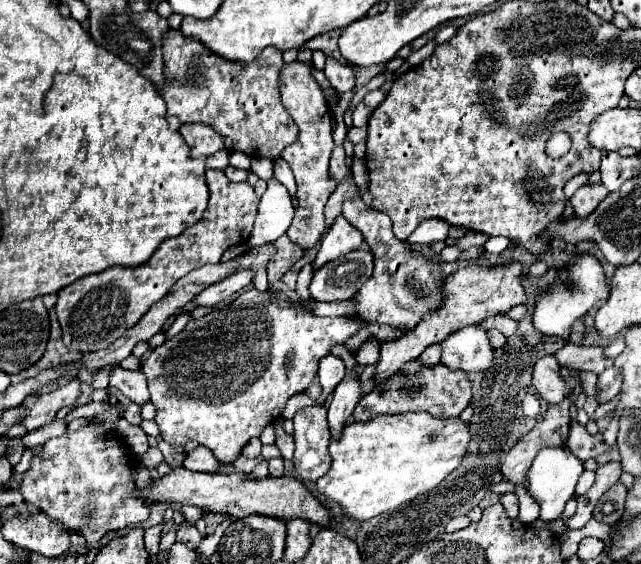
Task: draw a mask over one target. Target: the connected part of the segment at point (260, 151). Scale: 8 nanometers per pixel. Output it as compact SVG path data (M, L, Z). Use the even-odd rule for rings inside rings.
M169 30L163 38L163 60L169 84L167 88L161 90L161 96L167 104L167 122L171 130L179 130L179 126L185 122L209 124L217 134L223 136L225 150L239 150L251 158L269 158L269 160L277 160L281 152L289 144L293 144L293 140L297 140L297 126L293 124L293 118L285 112L285 106L281 104L279 82L281 82L281 68L285 66L285 62L277 48L273 46L265 48L257 56L257 60L239 68L239 64L231 64L215 56L197 40L185 40L181 32Z

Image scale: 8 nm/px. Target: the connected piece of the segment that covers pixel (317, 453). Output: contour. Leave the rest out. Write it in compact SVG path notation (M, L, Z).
M309 406L293 416L295 472L301 480L315 482L329 470L329 424L325 406Z

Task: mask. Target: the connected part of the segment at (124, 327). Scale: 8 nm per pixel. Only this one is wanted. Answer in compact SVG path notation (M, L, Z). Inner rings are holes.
M207 170L205 176L211 194L209 206L205 216L193 224L189 232L183 232L177 240L165 240L165 244L161 244L161 248L157 248L157 252L143 266L109 268L59 290L55 314L63 330L63 344L67 348L79 352L107 348L113 340L133 328L149 306L161 300L181 276L193 272L193 268L217 264L229 246L249 238L259 204L259 196L253 192L253 186L249 186L249 182L235 184L221 170Z

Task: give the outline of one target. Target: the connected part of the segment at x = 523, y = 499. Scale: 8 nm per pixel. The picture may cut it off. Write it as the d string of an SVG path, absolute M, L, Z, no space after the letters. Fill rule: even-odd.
M515 486L515 494L519 498L519 514L518 519L525 524L537 520L539 516L539 508L537 508L537 502L531 500L531 496L525 492L523 486Z

